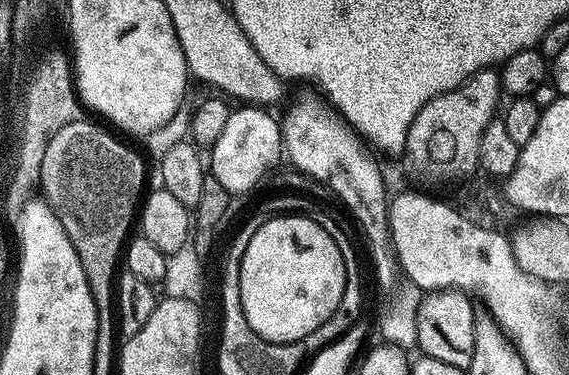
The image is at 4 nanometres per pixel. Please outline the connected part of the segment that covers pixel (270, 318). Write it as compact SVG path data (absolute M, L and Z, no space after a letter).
M280 214L270 217L254 232L244 258L240 261L241 308L249 328L266 342L302 342L309 332L333 316L337 304L341 304L341 292L345 292L345 260L332 236L313 220L301 214Z

